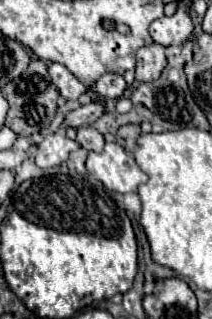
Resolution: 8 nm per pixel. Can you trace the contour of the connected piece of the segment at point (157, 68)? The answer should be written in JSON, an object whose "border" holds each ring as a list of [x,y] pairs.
{"border":[[[147,45],[137,51],[137,67],[135,67],[135,79],[137,81],[155,81],[161,71],[165,69],[165,47],[163,45]]]}

